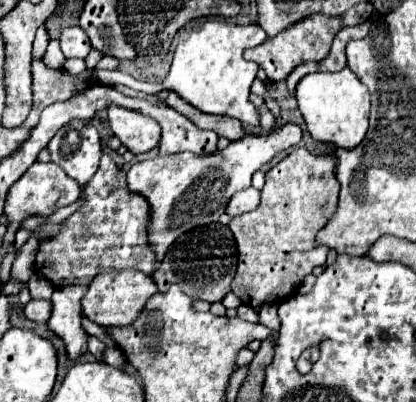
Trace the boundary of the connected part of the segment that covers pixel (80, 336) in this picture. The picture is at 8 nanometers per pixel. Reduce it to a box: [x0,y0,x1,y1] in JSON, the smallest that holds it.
[48,285,88,359]

